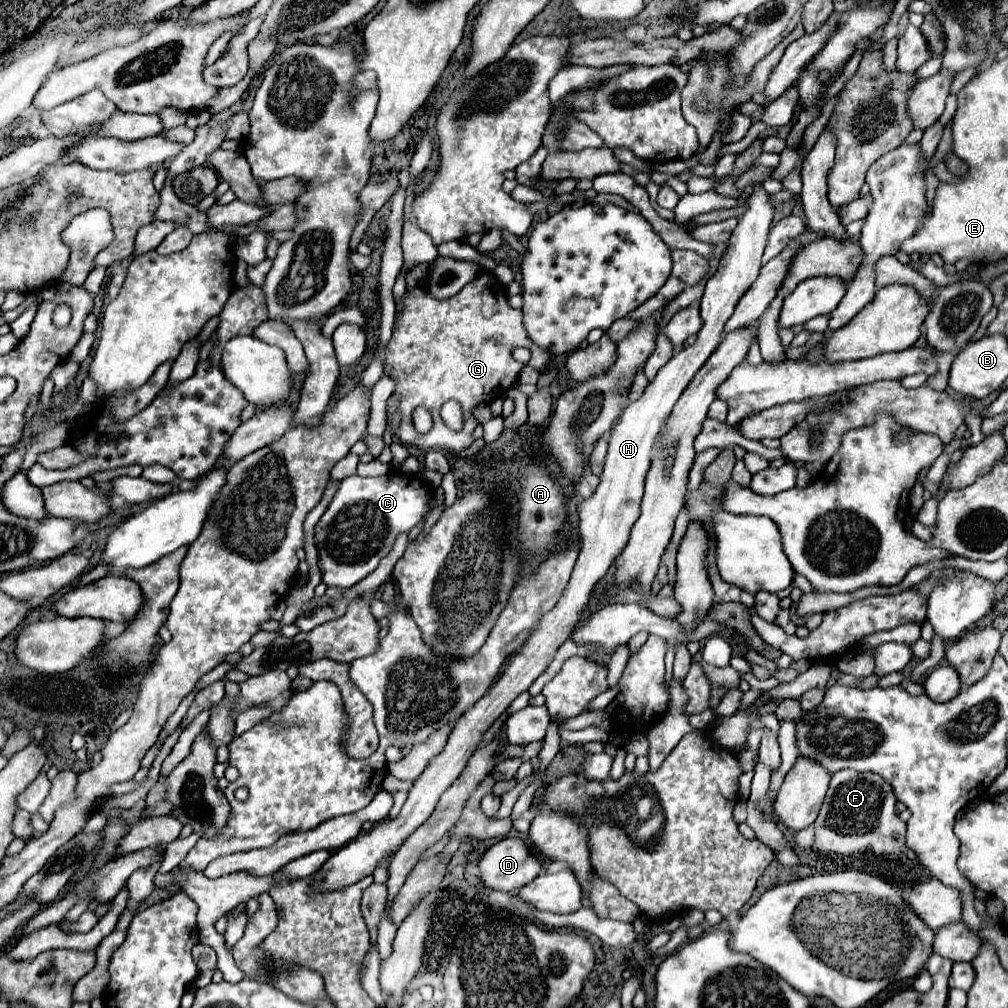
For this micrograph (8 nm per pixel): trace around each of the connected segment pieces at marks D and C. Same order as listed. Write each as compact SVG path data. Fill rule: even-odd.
M504 838L482 854L478 870L486 888L514 892L540 874L542 860L530 854L522 840Z
M396 472L396 474L384 474L378 478L362 478L358 474L348 476L340 480L338 490L322 514L320 522L316 524L316 548L318 548L318 566L322 574L322 582L326 586L338 586L338 588L350 588L362 578L366 578L372 570L378 568L380 560L392 550L396 538L404 532L410 532L420 522L426 520L426 516L432 512L432 494L426 488L424 480L412 474Z

